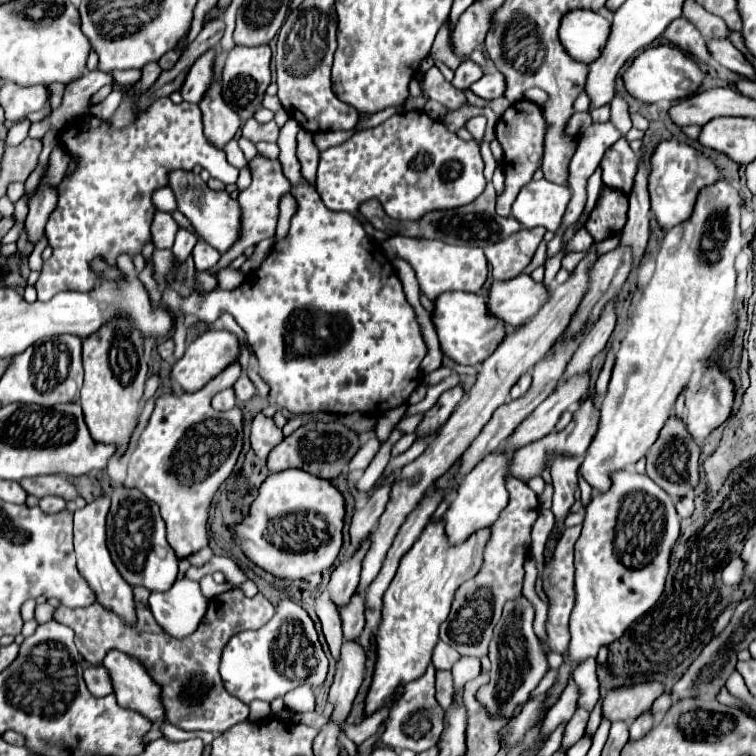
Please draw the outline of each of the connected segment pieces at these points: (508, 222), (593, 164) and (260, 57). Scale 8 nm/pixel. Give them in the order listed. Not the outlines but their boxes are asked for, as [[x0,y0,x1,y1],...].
[[361,183,521,247],[547,121,621,257],[221,45,271,121]]

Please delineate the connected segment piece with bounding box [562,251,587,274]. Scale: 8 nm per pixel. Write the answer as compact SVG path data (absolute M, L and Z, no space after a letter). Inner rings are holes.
M586 251L568 253L562 260L562 268L566 269L570 274L572 274L575 267L586 254Z

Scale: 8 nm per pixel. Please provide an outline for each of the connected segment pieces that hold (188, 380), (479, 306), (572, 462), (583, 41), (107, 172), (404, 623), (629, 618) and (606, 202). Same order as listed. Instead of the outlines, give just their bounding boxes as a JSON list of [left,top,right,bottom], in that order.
[[171,329,241,391],[431,291,507,365],[545,457,579,563],[559,9,611,65],[35,97,239,301],[365,521,491,715],[569,469,679,665],[585,187,627,241]]

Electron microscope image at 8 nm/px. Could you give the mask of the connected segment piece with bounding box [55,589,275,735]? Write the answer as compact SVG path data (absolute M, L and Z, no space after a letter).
M241 589L221 593L209 601L207 613L203 615L197 631L185 639L175 639L167 635L151 615L151 609L141 601L135 601L135 613L135 623L123 623L123 619L119 619L115 611L107 611L107 607L103 607L101 603L93 603L83 609L57 607L55 621L75 631L75 643L79 653L85 657L85 661L93 665L101 665L103 655L109 649L119 649L143 659L155 683L163 687L167 721L185 731L201 729L211 731L213 735L221 735L235 723L241 723L249 717L249 707L225 691L219 677L219 657L223 647L235 633L249 629L255 631L271 621L271 617L275 615L275 607L271 605L271 601L267 601L261 593L249 599Z

